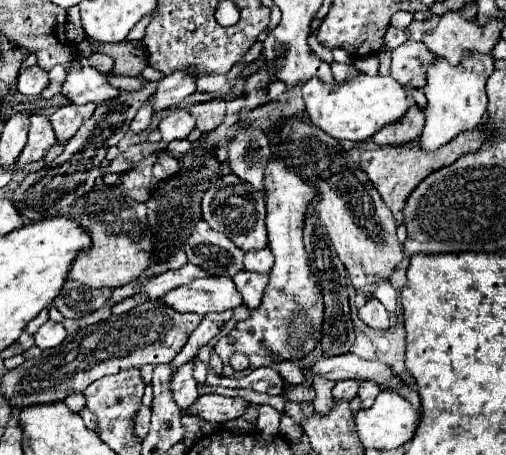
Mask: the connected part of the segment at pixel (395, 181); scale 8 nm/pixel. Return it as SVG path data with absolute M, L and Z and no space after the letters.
M484 125L476 127L476 131L470 131L468 135L458 135L452 143L440 147L440 151L434 151L434 153L420 151L418 143L416 143L416 147L378 147L374 151L364 151L360 155L360 167L368 175L368 179L372 181L372 185L378 189L378 193L384 199L384 203L394 213L396 221L400 225L404 225L402 211L404 211L406 199L418 187L418 183L424 177L428 177L430 173L434 173L434 171L438 171L442 167L452 165L458 157L462 157L466 153L472 153L472 151L478 151L482 147L482 143L480 143L480 131L484 131Z

